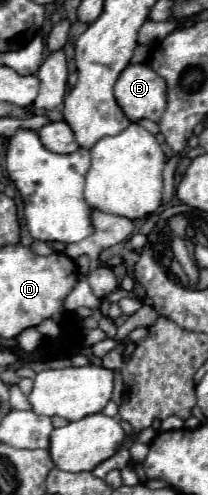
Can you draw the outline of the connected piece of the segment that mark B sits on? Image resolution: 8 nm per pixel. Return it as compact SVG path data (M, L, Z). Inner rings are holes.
M130 64L120 74L114 96L130 122L144 118L160 122L166 110L166 80L148 64Z

